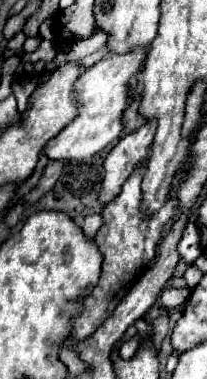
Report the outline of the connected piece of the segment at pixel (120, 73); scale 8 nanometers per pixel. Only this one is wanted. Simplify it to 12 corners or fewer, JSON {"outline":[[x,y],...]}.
{"outline":[[143,49],[107,55],[73,87],[77,117],[47,143],[85,161],[123,133]]}

